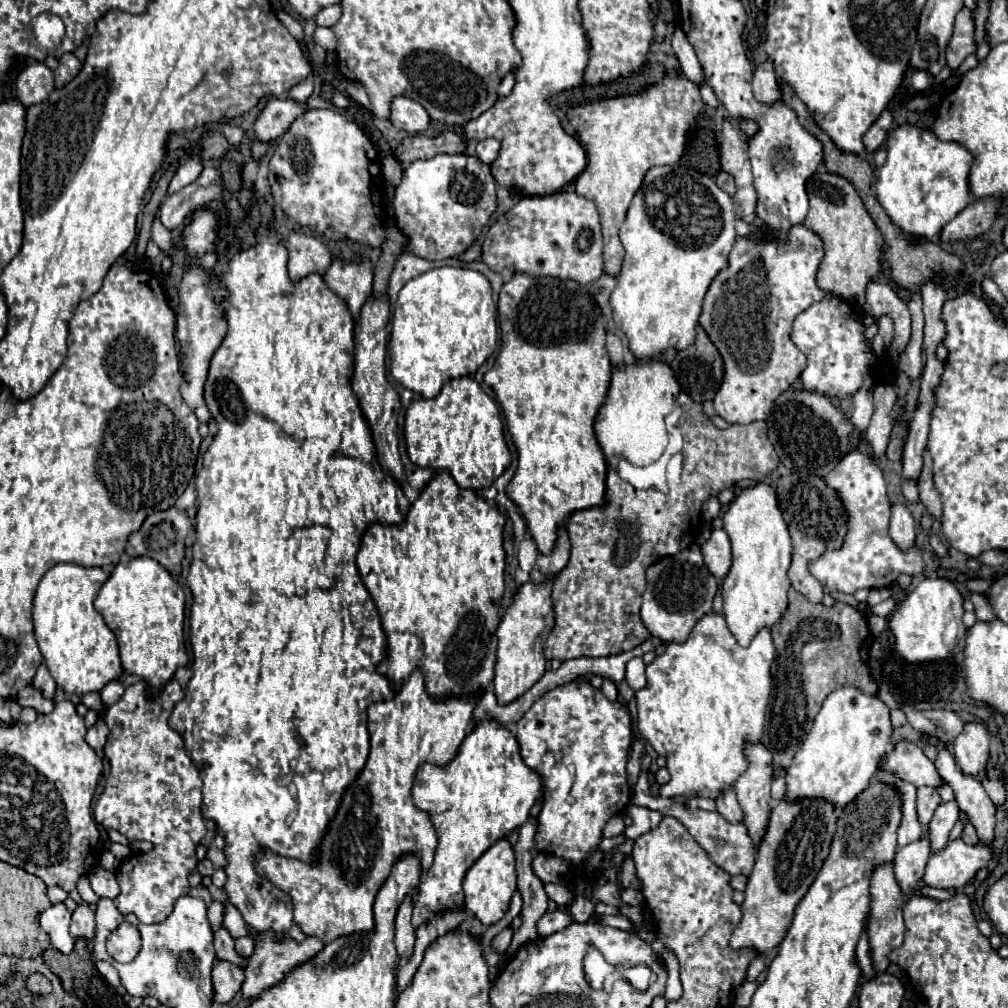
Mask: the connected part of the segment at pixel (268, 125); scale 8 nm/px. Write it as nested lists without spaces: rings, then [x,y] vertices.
[[[272,99],[254,123],[256,137],[260,141],[272,141],[282,137],[290,129],[290,125],[306,111],[306,103],[298,103],[294,99]]]

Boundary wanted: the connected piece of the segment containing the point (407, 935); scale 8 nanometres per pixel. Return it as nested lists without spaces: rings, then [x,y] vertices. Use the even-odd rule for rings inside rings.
[[[406,897],[398,909],[395,921],[394,943],[402,957],[400,960],[408,959],[414,947],[414,927],[410,923],[410,915],[412,915],[412,897]]]

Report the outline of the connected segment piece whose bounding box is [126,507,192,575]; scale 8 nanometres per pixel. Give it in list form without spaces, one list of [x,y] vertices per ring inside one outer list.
[[[172,507],[168,511],[152,513],[142,523],[142,527],[128,537],[126,553],[128,553],[128,557],[150,557],[150,559],[158,561],[166,571],[178,575],[180,573],[180,561],[184,557],[184,539],[186,539],[190,527],[192,527],[192,523],[190,523],[188,515],[184,511],[178,511],[176,507]]]

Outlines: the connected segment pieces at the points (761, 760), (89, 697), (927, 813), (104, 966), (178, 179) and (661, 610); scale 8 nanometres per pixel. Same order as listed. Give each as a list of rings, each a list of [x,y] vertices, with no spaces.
[[[746,743],[744,755],[748,769],[736,779],[734,789],[744,811],[744,823],[754,843],[760,843],[770,815],[770,785],[774,779],[774,759],[762,743]]]
[[[86,693],[86,695],[82,695],[80,697],[80,703],[84,703],[88,709],[96,709],[96,711],[104,713],[104,705],[102,705],[98,693]]]
[[[918,787],[918,799],[916,799],[916,809],[918,809],[918,819],[922,827],[928,827],[936,807],[940,805],[940,795],[932,787]]]
[[[96,961],[96,969],[98,969],[98,973],[100,973],[102,977],[108,979],[108,983],[110,983],[112,987],[118,987],[118,985],[120,985],[118,971],[116,971],[110,963],[106,963],[106,961]]]
[[[190,159],[186,161],[184,165],[178,167],[176,175],[172,177],[170,181],[170,187],[168,187],[168,194],[172,194],[176,191],[180,191],[182,187],[194,183],[198,179],[198,175],[202,173],[202,163],[198,159]]]
[[[692,545],[672,557],[664,557],[648,567],[646,591],[642,595],[640,617],[646,629],[664,643],[684,643],[704,613],[712,611],[712,599],[718,589],[718,579],[706,569],[700,547]]]

